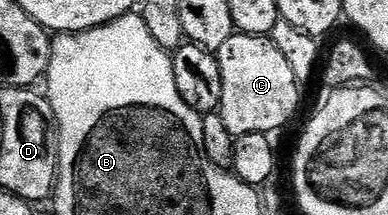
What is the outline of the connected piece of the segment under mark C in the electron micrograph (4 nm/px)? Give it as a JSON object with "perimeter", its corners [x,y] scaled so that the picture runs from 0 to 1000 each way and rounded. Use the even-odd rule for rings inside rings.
{"perimeter":[[[608,153],[557,242],[567,377],[577,377],[567,530],[588,619],[603,633],[709,619],[768,516],[773,391],[753,340],[732,247],[693,177]]]}

